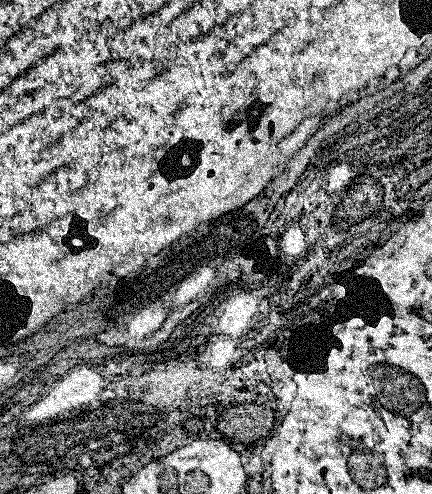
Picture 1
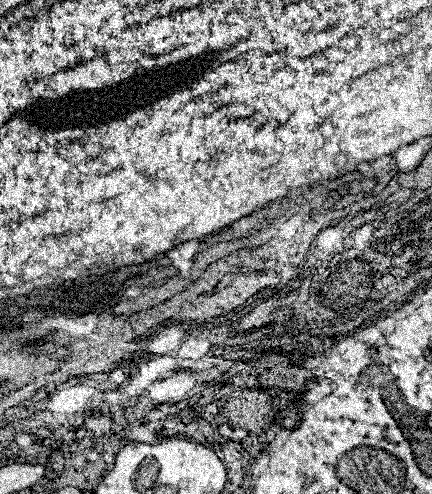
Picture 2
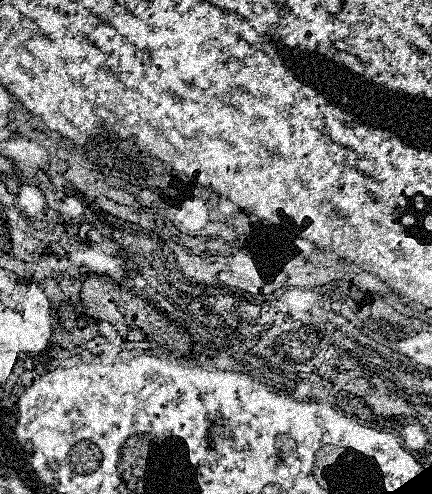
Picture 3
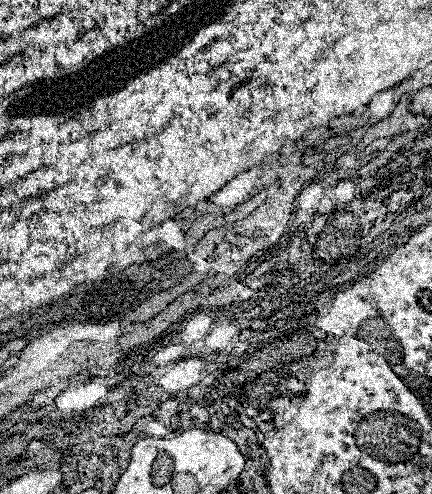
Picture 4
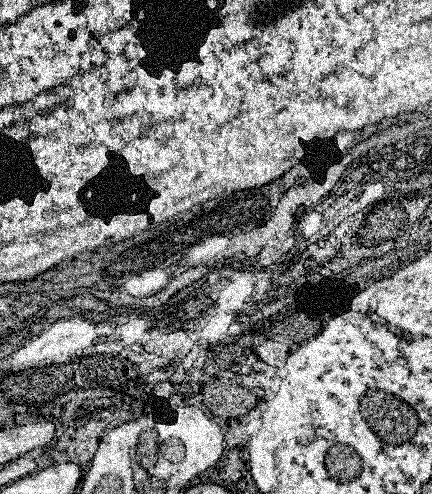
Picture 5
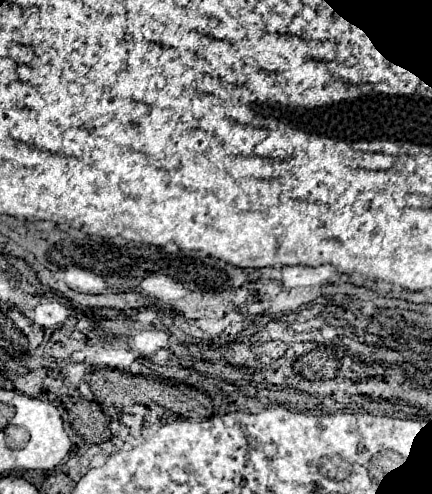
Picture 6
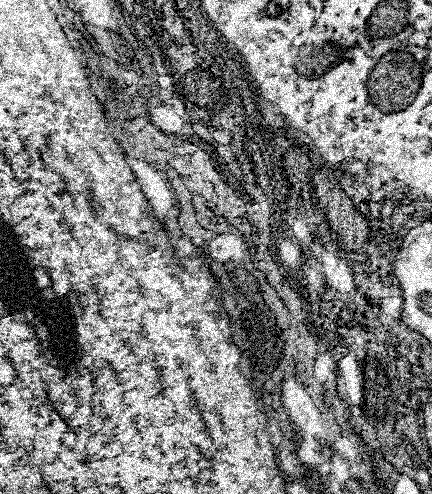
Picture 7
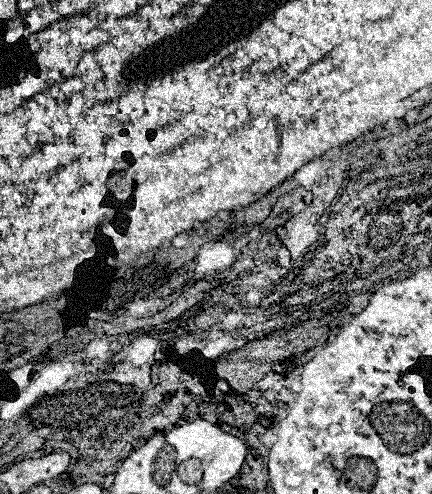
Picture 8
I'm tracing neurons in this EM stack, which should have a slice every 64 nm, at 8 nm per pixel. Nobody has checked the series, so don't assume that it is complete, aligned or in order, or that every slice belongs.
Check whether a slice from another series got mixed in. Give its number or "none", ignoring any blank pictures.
none

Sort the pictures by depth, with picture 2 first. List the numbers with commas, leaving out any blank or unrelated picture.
2, 4, 7, 3, 8, 6, 5, 1

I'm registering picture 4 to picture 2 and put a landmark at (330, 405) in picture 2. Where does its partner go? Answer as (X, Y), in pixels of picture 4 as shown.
(339, 374)

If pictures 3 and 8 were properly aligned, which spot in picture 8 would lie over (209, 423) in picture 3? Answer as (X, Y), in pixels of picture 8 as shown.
(402, 349)

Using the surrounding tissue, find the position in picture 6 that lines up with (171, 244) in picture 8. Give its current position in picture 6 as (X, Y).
(140, 247)

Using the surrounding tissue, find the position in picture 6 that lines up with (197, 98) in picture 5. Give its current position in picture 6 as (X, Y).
(230, 157)

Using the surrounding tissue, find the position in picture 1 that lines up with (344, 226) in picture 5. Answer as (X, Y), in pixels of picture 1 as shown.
(321, 210)

